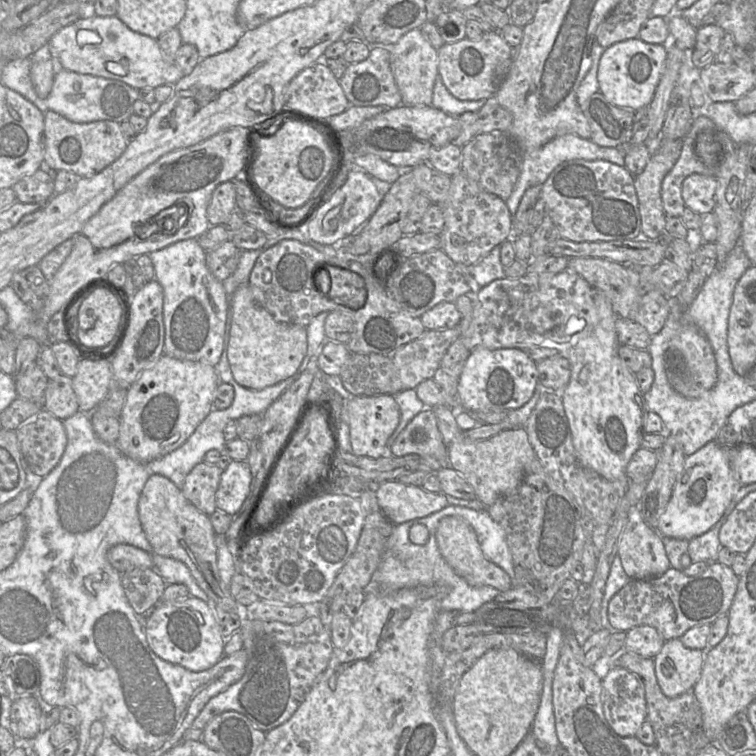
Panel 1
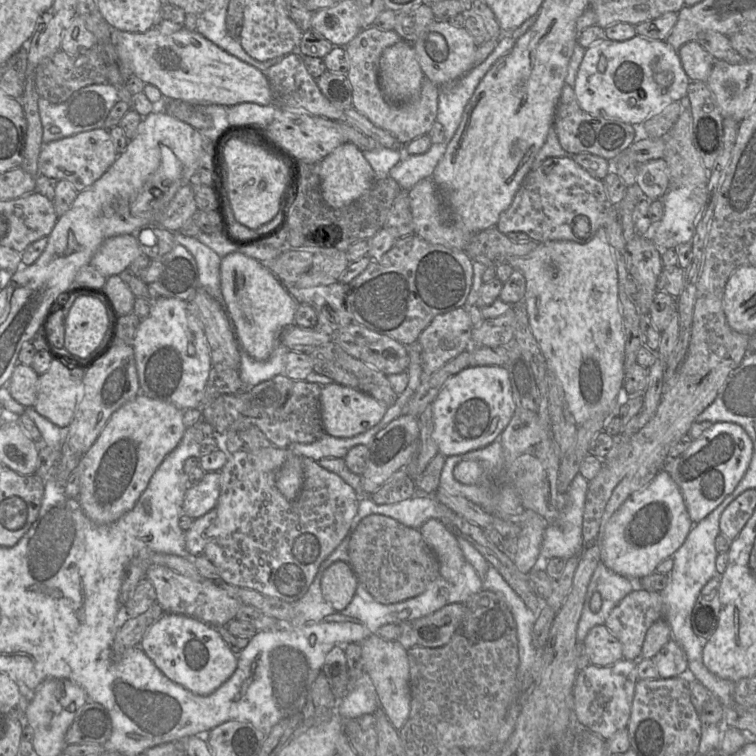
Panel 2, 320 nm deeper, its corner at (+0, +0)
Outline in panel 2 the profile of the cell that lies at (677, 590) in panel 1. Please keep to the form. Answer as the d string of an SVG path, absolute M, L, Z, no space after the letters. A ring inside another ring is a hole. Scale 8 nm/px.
M633 590L626 595L609 613L604 625L622 644L623 659L637 661L641 658L642 646L648 629L659 619L663 619L663 600L659 592Z

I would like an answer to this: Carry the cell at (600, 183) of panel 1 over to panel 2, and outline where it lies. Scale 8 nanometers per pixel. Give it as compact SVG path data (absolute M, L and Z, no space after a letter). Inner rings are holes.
M571 157L546 159L536 170L530 170L516 192L510 206L501 213L497 228L503 234L524 232L538 243L548 241L575 241L584 243L602 227L617 220L616 206L606 194L602 180L591 176Z

